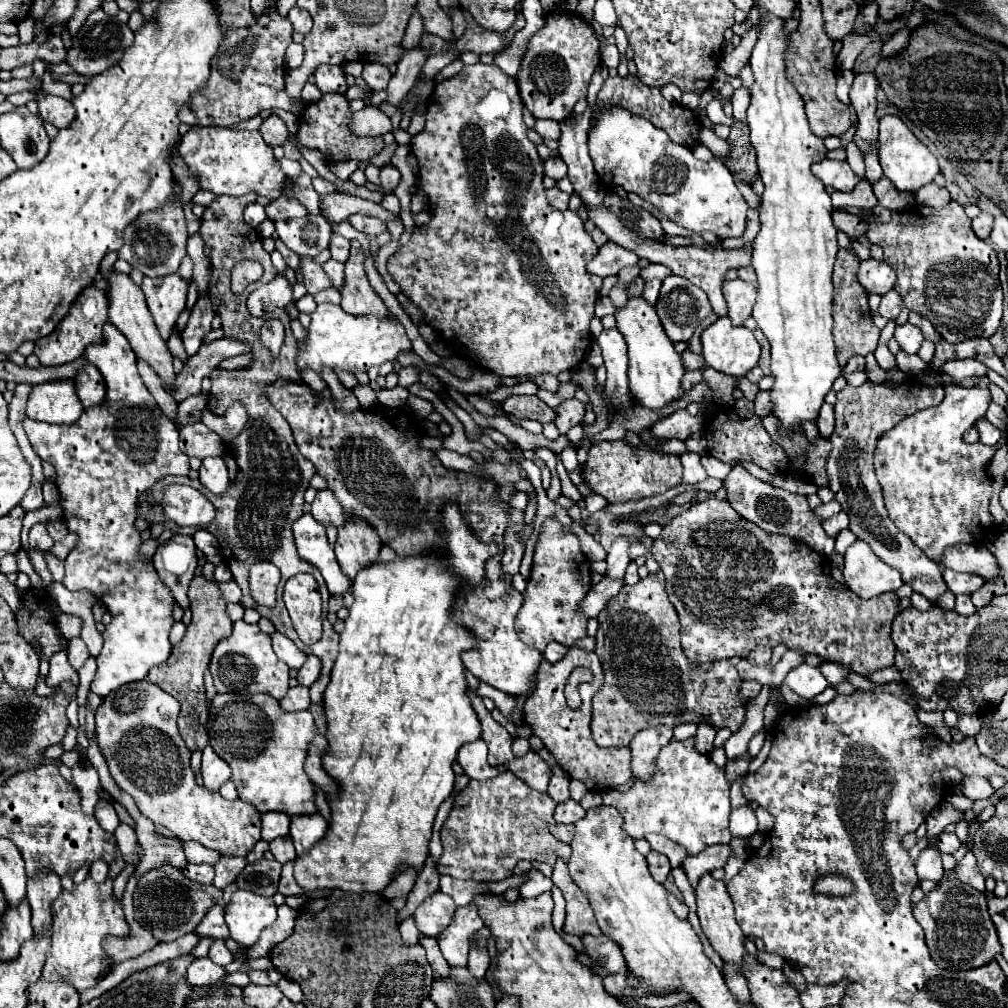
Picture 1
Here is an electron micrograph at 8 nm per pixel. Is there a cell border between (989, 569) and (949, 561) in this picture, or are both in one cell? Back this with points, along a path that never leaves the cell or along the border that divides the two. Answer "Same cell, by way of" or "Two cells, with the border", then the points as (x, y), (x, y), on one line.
Same cell, by way of (970, 558)

